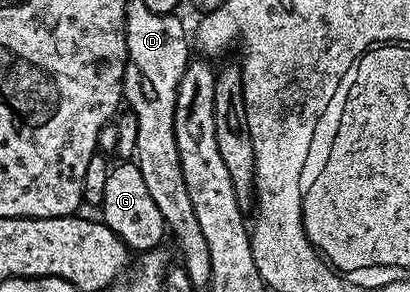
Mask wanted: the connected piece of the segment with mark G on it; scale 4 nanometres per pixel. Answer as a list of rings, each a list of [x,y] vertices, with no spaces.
[[[121,161],[121,164],[114,166],[110,170],[104,186],[103,201],[99,208],[100,218],[115,233],[115,237],[119,237],[130,252],[145,251],[141,253],[153,253],[161,242],[166,242],[167,232],[165,230],[165,222],[163,221],[163,213],[159,213],[158,207],[155,206],[155,200],[152,199],[151,193],[147,189],[147,185],[143,182],[143,173],[139,173],[136,162]]]

